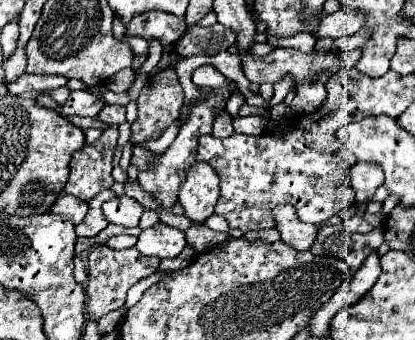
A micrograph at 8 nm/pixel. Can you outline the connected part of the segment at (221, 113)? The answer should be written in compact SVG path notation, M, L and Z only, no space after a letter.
M224 108L218 110L218 118L214 120L212 134L219 138L226 138L233 133L232 116Z

